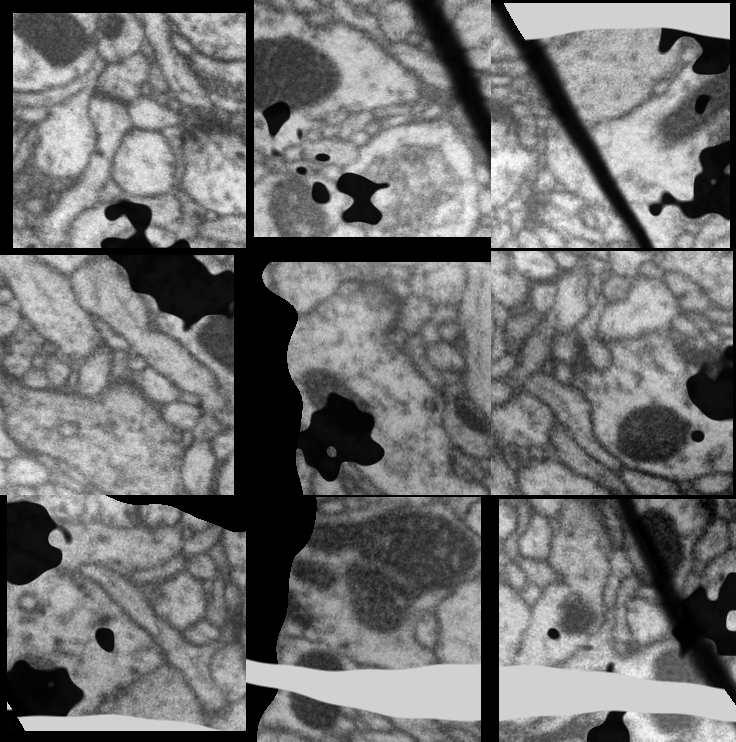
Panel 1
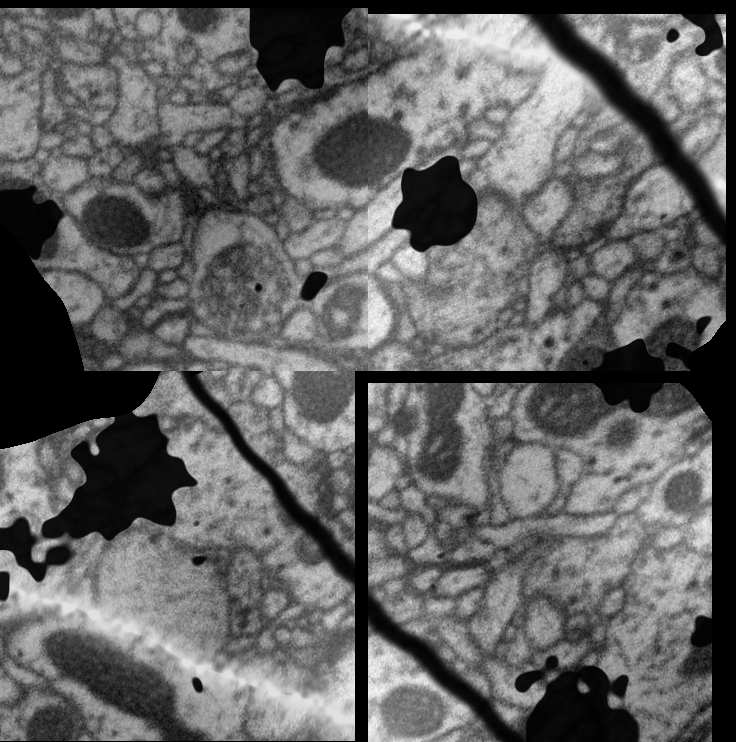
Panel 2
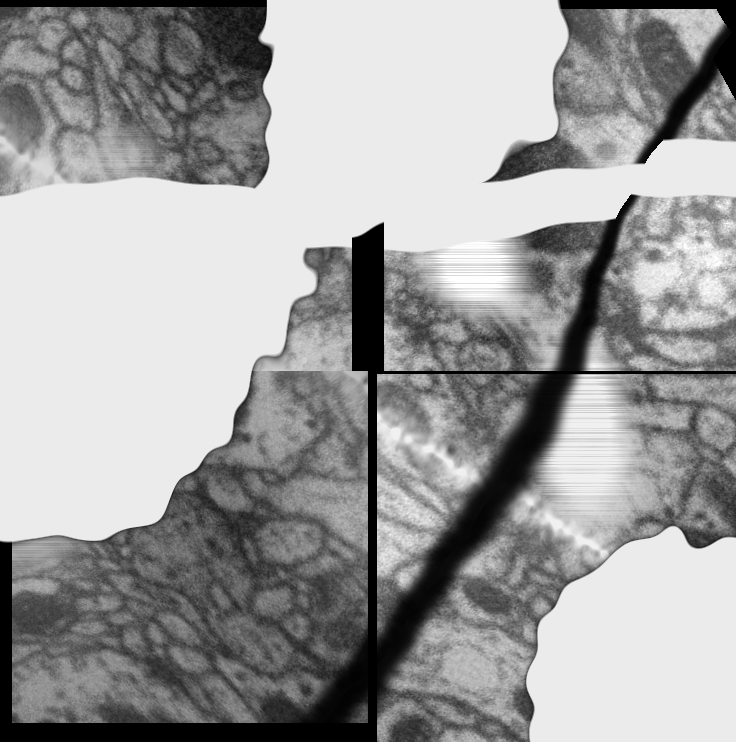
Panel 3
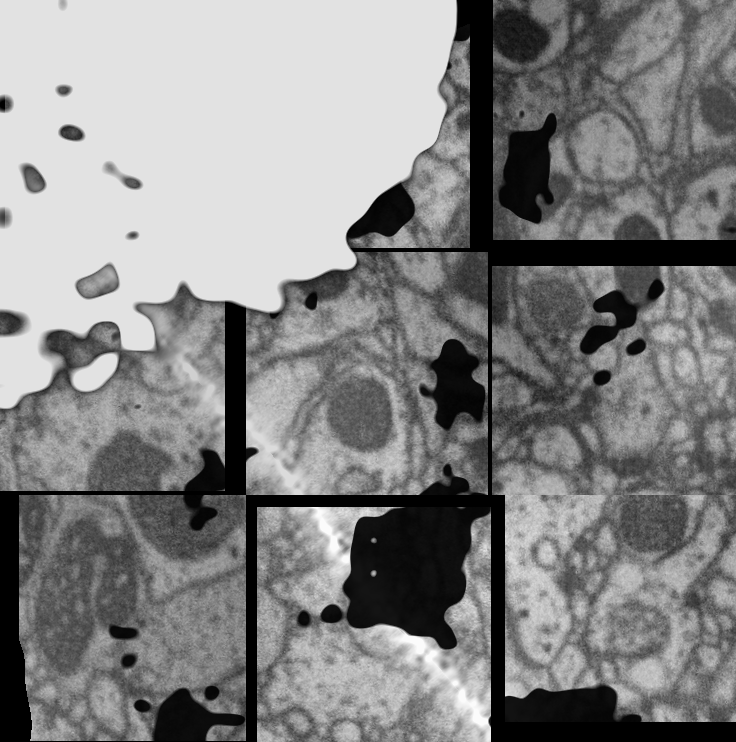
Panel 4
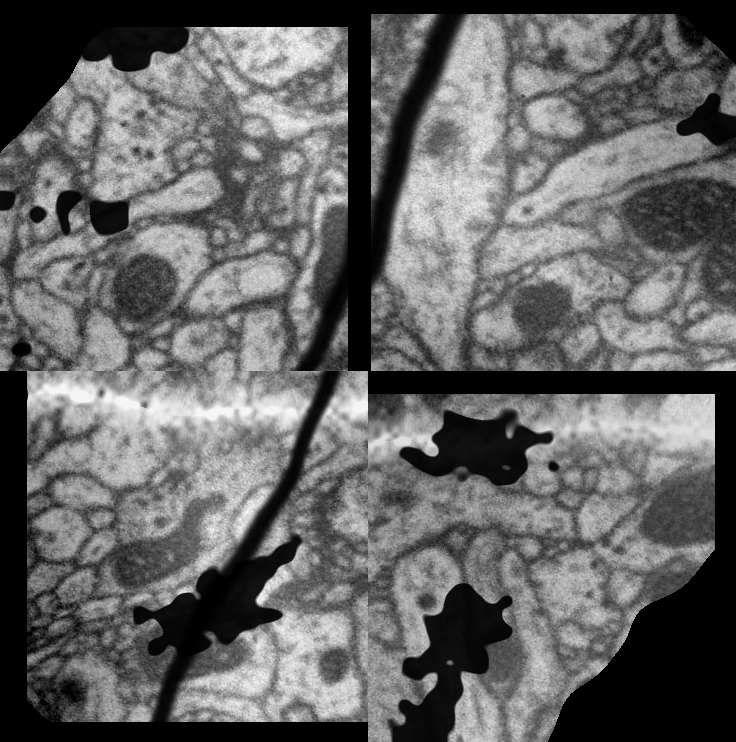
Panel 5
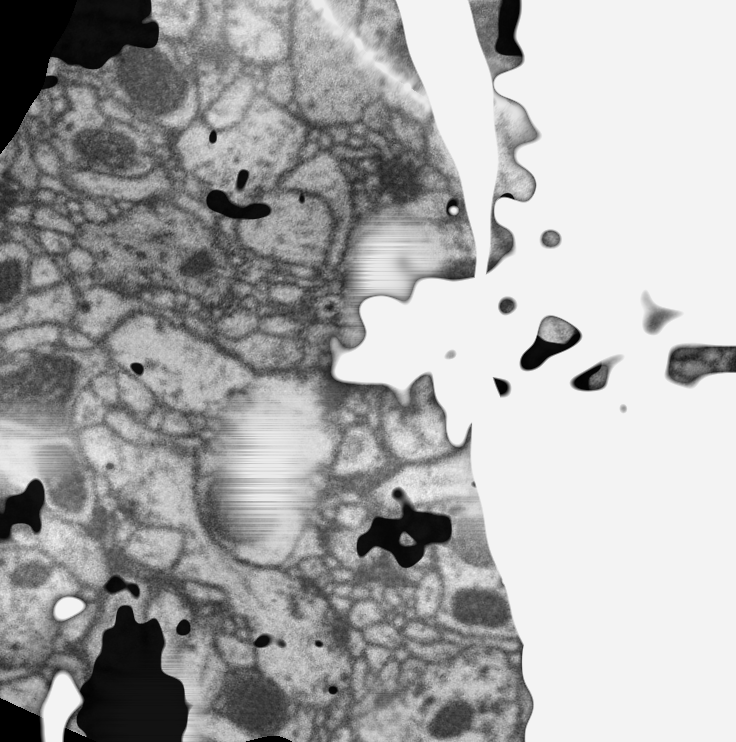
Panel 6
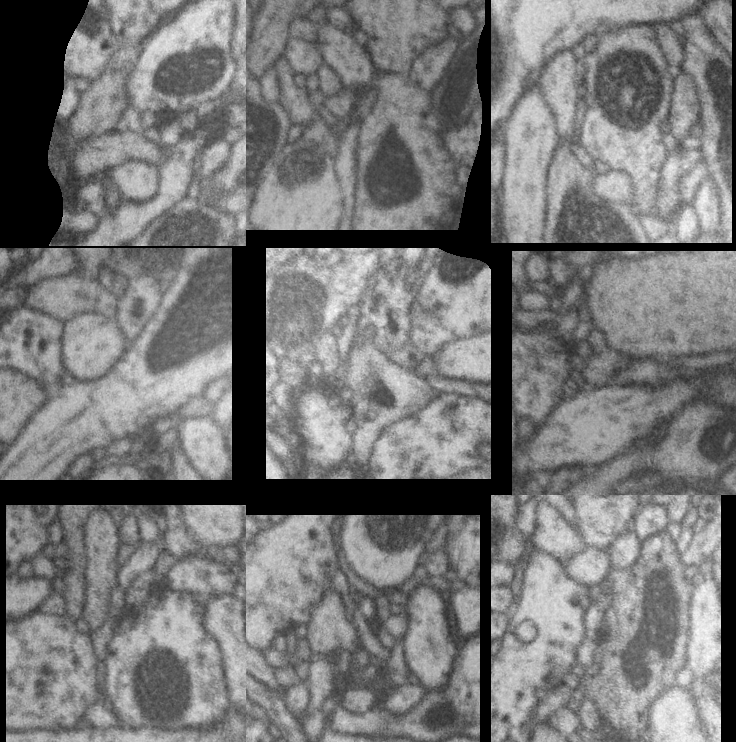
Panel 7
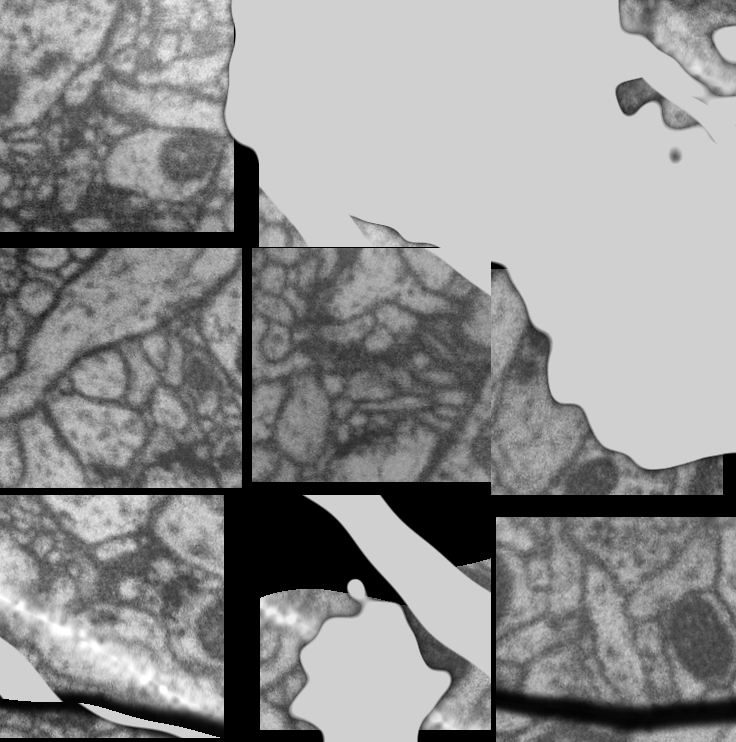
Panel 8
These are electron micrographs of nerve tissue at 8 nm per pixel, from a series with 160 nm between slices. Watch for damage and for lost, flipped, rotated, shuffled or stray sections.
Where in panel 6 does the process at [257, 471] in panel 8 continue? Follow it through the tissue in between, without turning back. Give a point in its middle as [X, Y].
[157, 550]

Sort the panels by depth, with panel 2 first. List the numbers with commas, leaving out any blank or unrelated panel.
2, 1, 3, 4, 6, 7, 5, 8

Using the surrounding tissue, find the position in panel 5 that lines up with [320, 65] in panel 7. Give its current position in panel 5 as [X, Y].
[565, 493]

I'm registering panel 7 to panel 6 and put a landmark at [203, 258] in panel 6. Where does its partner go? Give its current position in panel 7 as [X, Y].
[640, 680]

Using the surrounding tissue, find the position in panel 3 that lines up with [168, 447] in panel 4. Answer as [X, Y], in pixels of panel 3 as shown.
[556, 298]

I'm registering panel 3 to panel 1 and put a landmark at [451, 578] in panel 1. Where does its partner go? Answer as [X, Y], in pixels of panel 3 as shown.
[686, 487]

